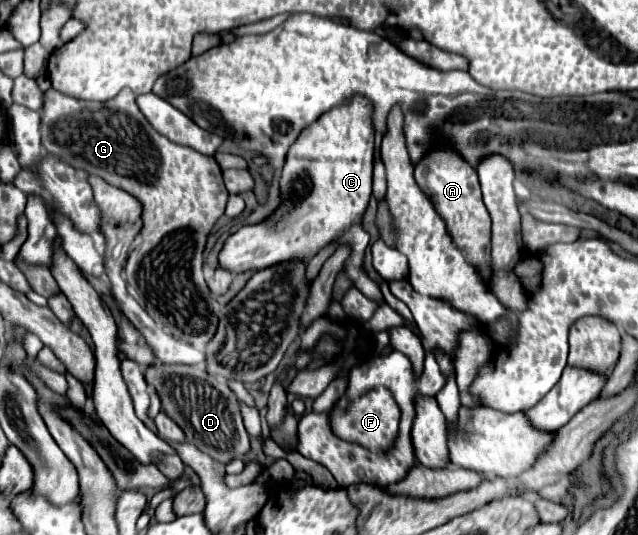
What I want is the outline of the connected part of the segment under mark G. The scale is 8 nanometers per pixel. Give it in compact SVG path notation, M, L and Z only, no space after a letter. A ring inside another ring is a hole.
M54 88L46 90L40 122L42 148L48 150L48 154L56 154L72 168L100 176L108 184L130 192L142 204L142 244L128 254L124 268L130 294L154 318L160 330L202 350L206 342L216 334L220 312L220 304L212 300L212 294L202 276L202 252L210 228L224 214L228 190L222 182L222 170L214 156L204 156L194 148L174 144L158 134L138 110L134 98L136 96L132 94L132 90L122 90L108 102L86 102L70 98Z

